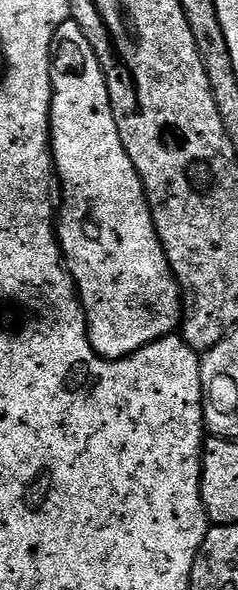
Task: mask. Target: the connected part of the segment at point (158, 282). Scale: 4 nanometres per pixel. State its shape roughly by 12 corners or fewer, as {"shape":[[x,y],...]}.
{"shape":[[73,18],[53,38],[57,242],[91,345],[178,330],[181,286]]}

